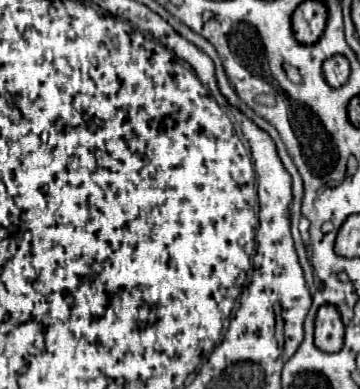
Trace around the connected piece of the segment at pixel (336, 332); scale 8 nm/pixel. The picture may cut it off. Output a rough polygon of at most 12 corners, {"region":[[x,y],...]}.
{"region":[[332,304],[316,314],[314,344],[338,352],[344,344],[344,324]]}

